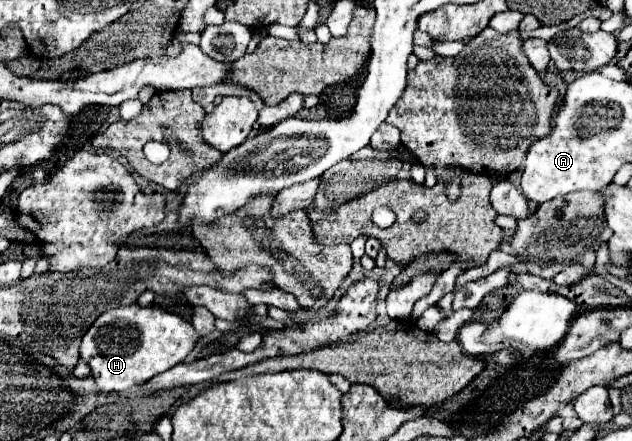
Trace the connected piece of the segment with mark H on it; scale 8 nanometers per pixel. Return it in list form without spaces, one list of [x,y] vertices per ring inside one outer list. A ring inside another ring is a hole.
[[[138,303],[120,305],[120,307],[114,307],[106,313],[102,313],[92,323],[92,327],[86,331],[86,335],[82,337],[82,343],[80,343],[80,359],[90,365],[98,391],[102,391],[102,393],[126,391],[126,387],[138,387],[138,385],[146,383],[150,377],[182,363],[196,341],[198,341],[198,333],[194,331],[194,327],[190,323],[186,323],[184,319],[180,319],[178,315],[166,313],[158,307],[140,307]]]

